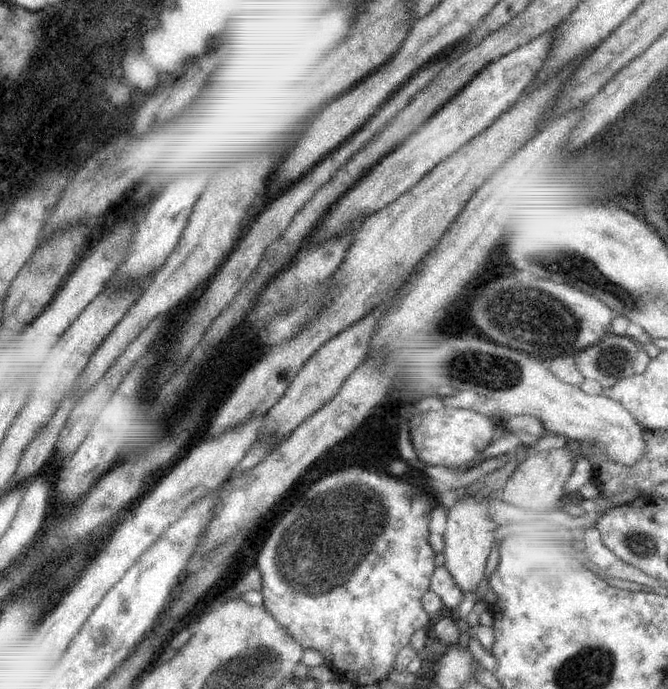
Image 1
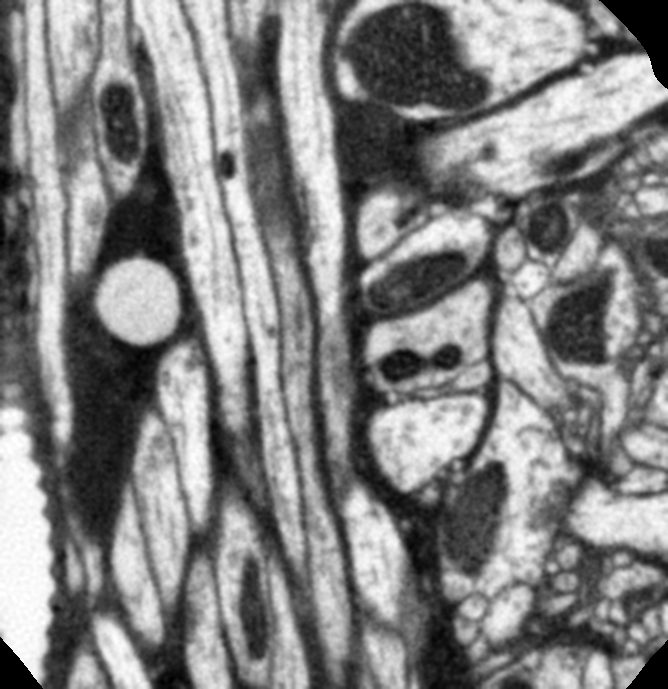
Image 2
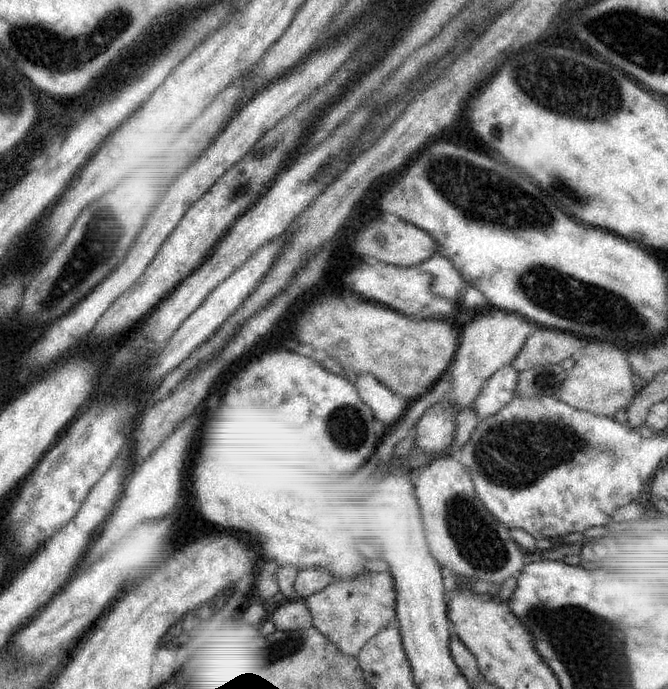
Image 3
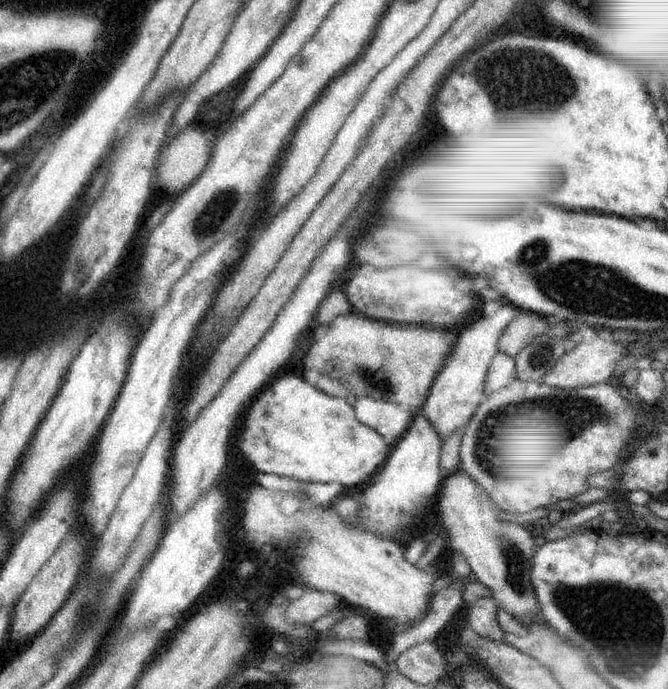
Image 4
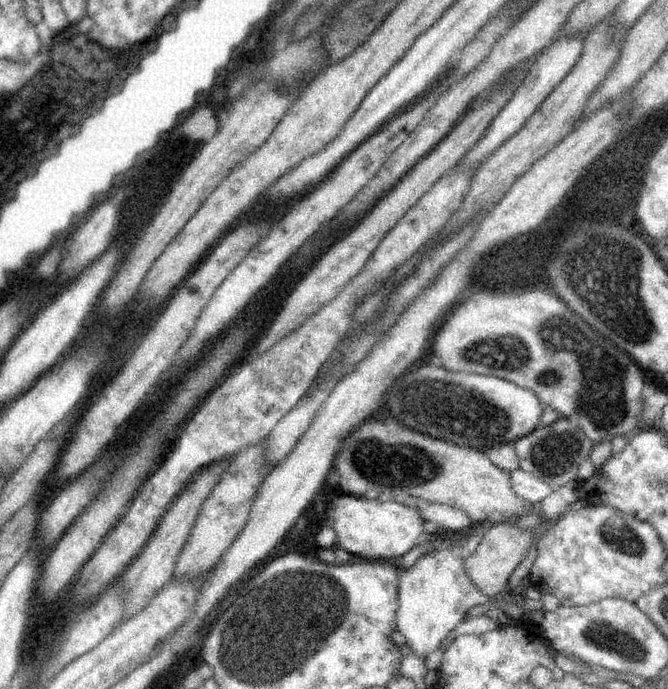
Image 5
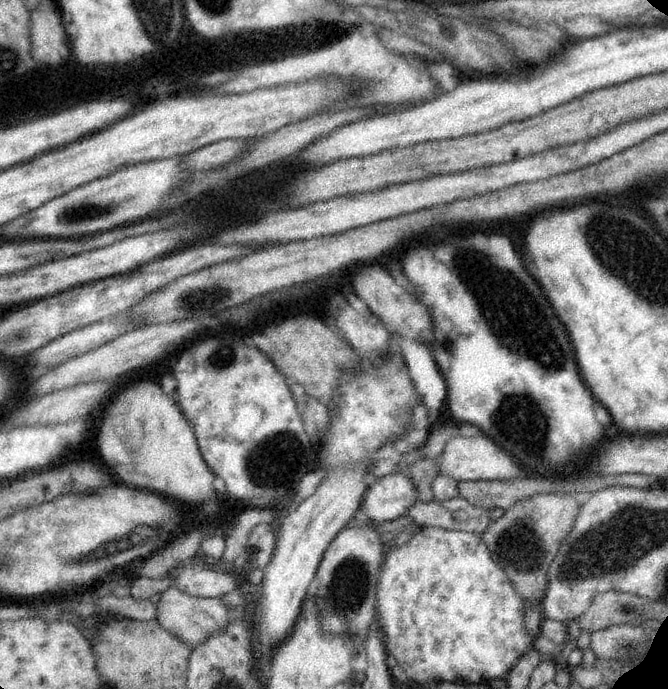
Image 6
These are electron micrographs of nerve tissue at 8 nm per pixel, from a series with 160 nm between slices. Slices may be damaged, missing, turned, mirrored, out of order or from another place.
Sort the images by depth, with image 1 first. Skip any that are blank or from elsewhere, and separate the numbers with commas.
1, 5, 2, 4, 3, 6

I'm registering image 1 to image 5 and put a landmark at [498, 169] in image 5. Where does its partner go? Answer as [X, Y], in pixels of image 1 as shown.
[551, 75]

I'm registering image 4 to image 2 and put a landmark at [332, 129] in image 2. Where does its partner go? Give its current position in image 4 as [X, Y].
[440, 138]

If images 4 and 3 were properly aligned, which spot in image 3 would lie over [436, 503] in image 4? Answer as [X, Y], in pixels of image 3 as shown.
[423, 508]

